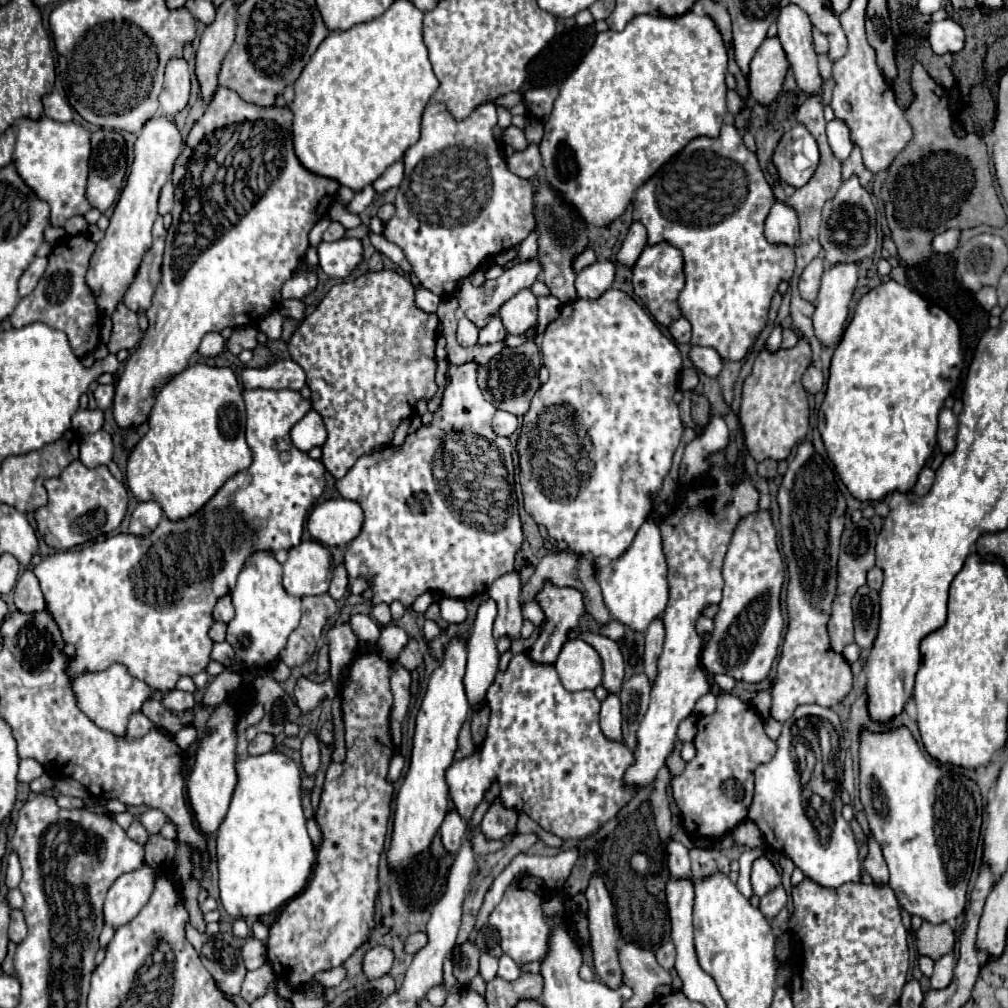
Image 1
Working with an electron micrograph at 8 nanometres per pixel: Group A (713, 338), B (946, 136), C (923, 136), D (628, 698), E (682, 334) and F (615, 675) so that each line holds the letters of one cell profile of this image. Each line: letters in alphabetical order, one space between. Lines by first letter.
A
B C
D
E
F

